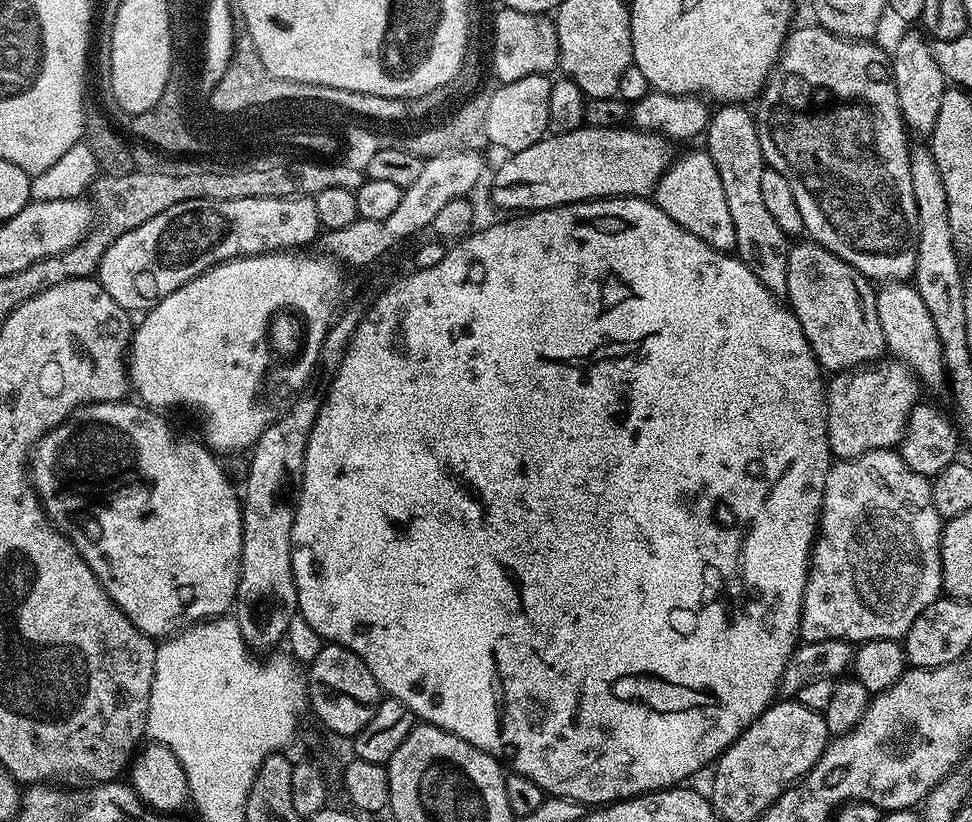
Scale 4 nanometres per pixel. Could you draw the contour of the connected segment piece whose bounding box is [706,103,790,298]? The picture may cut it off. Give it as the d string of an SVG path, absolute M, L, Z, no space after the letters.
M721 103L720 108L711 113L706 129L708 156L718 166L718 178L722 178L722 190L734 218L735 255L777 298L787 297L786 262L788 261L789 237L785 236L782 226L774 222L766 202L762 199L762 174L765 170L762 146L758 142L758 130L751 111L743 103Z

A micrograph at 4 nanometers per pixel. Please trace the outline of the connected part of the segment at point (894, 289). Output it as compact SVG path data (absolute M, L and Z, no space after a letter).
M908 282L885 283L876 293L876 305L887 351L899 357L925 389L943 385L946 373L942 342L938 342L938 330L930 319L930 310L926 310L926 302L922 302L915 287Z

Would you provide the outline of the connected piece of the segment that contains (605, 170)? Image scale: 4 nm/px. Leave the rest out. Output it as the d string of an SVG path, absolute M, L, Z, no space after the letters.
M581 126L570 134L545 134L534 146L503 157L492 180L492 200L508 214L537 212L543 208L557 208L563 204L577 204L583 200L602 200L609 196L651 197L656 184L674 159L673 145L655 132L642 132L631 126L590 128Z

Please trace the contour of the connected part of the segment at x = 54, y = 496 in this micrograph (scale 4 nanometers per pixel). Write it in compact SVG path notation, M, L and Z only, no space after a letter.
M102 402L101 404L83 404L67 416L57 428L50 429L40 440L36 441L30 452L30 479L40 503L44 506L44 515L68 537L68 541L78 550L78 554L90 566L98 582L108 591L108 597L134 622L140 632L153 638L175 636L181 628L217 619L229 611L236 601L238 590L240 559L242 558L243 514L242 500L238 488L228 481L224 468L217 457L199 439L191 440L188 436L179 436L159 411L153 410L139 402Z

